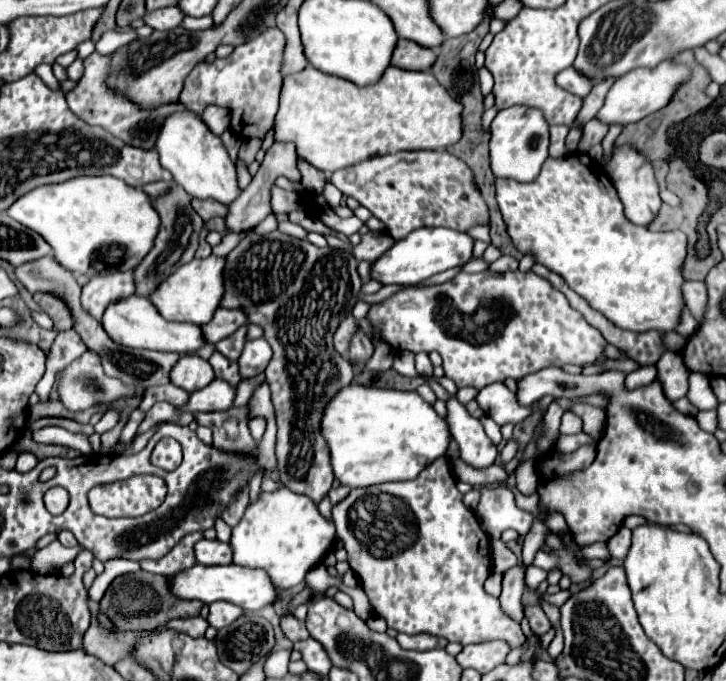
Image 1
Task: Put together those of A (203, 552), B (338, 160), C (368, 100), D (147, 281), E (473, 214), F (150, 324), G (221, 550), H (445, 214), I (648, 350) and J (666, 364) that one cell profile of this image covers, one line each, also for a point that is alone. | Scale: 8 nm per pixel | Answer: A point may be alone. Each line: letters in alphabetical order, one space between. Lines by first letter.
A G
B C
D
E H
F
I
J

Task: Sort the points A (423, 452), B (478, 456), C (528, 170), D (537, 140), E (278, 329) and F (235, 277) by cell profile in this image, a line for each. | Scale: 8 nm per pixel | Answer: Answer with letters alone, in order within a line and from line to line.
A
B
C D
E F

